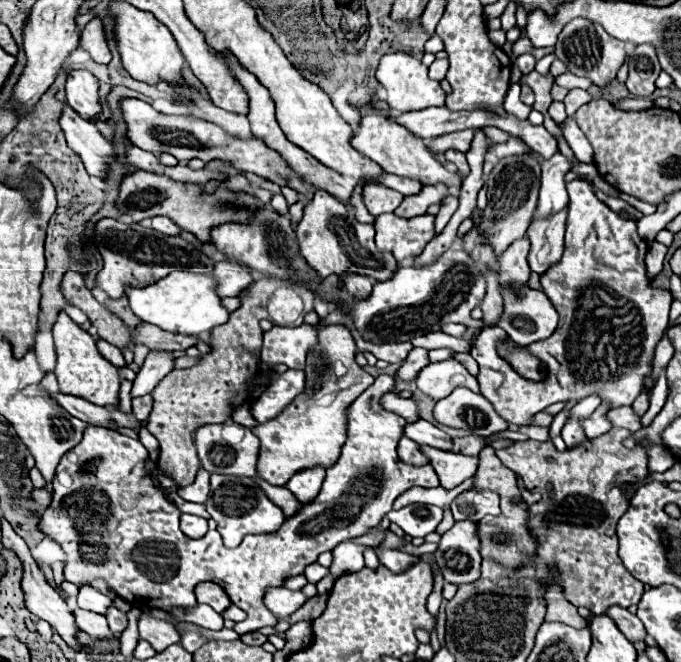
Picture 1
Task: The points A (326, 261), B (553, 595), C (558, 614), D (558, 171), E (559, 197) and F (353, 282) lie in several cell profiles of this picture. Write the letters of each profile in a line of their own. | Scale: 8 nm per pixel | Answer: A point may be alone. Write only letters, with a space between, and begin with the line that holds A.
A
B C
D E
F

